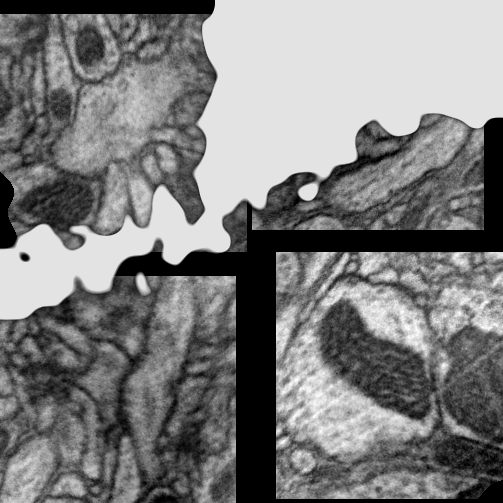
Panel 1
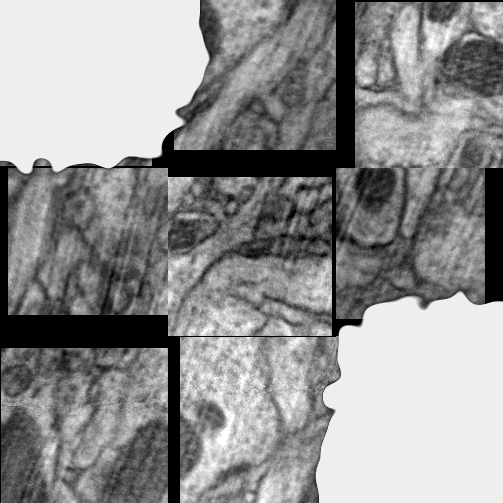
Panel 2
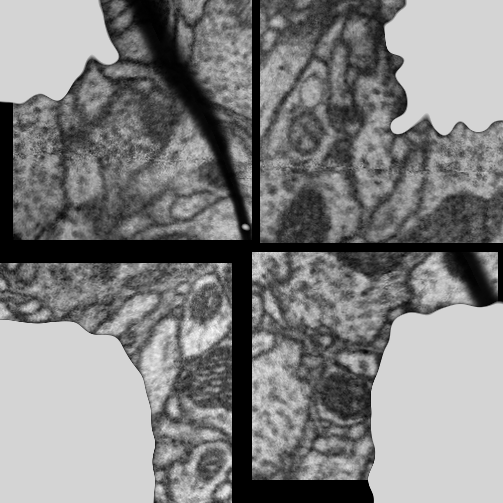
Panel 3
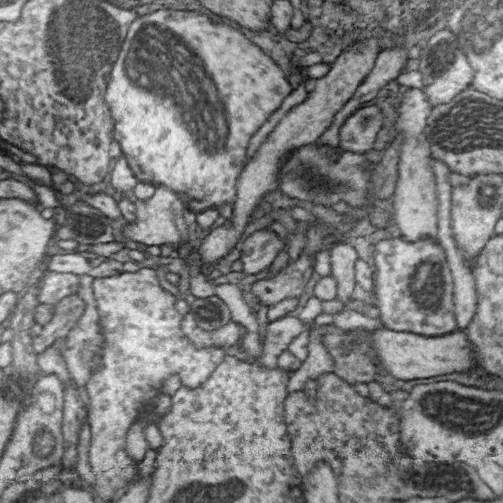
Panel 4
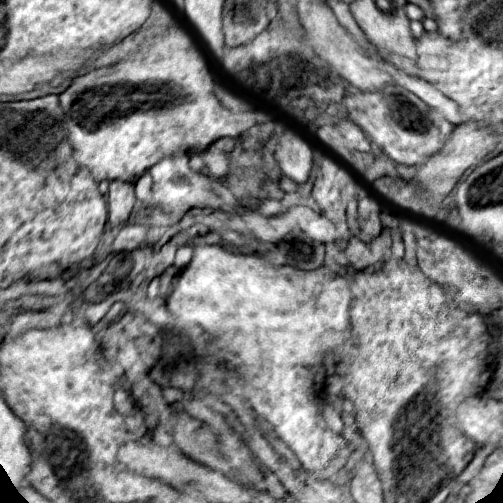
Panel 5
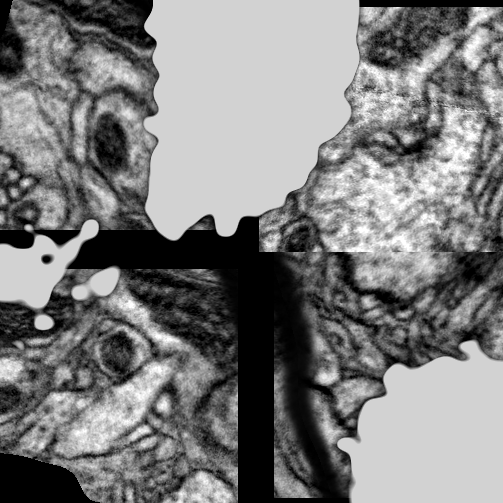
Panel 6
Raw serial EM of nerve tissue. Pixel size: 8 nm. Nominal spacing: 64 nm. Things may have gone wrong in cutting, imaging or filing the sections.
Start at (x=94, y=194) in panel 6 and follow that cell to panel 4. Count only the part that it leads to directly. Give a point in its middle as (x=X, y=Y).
(x=415, y=200)

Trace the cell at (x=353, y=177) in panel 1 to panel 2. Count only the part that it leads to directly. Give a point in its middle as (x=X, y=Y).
(x=321, y=286)

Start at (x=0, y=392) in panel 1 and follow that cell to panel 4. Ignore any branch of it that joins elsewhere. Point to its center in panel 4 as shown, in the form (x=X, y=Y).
(x=228, y=466)

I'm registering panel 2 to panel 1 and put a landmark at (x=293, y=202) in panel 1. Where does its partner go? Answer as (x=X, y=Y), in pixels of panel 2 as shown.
(x=382, y=273)

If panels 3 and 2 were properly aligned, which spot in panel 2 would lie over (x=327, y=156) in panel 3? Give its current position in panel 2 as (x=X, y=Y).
(x=33, y=397)

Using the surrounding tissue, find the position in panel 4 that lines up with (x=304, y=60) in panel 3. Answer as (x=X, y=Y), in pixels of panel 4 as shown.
(x=37, y=373)

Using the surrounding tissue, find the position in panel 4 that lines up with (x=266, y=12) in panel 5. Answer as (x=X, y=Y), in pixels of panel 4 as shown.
(x=377, y=137)

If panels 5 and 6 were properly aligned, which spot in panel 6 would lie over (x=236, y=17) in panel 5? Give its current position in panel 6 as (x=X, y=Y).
(x=125, y=358)

